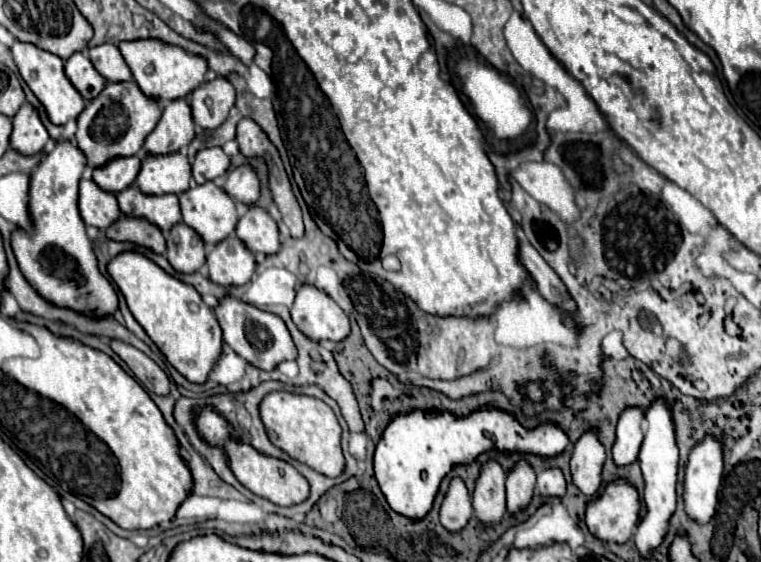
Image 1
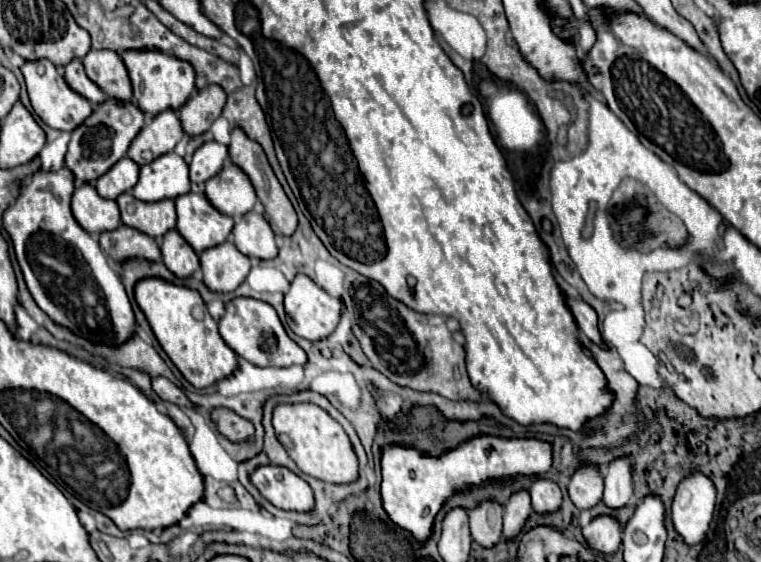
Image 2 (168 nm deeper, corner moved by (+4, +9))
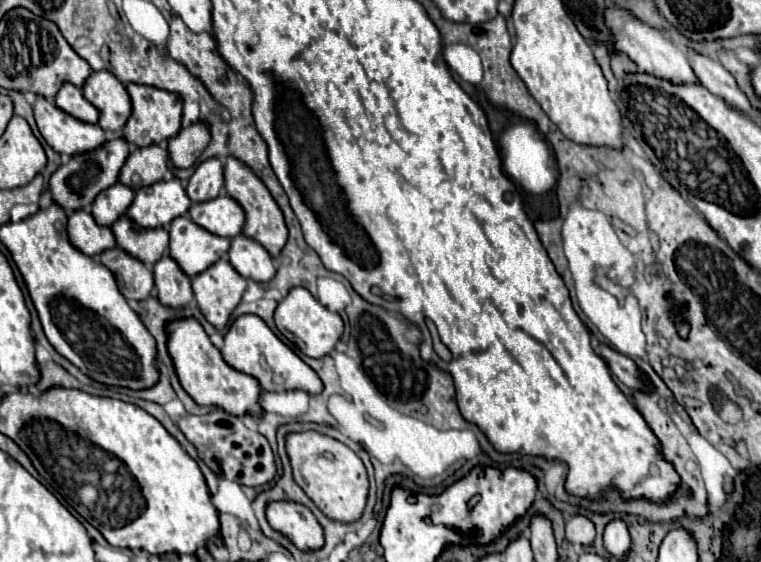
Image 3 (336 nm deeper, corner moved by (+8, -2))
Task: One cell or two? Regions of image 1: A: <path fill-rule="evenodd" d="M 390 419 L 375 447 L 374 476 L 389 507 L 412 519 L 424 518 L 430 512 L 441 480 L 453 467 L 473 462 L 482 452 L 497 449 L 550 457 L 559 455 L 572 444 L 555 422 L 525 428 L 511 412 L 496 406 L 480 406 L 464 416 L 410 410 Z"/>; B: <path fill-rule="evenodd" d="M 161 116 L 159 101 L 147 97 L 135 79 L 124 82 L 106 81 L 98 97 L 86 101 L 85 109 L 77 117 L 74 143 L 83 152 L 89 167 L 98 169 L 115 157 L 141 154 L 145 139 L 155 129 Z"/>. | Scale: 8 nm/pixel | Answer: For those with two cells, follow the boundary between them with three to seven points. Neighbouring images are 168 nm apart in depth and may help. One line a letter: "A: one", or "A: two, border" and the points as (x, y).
A: one
B: one

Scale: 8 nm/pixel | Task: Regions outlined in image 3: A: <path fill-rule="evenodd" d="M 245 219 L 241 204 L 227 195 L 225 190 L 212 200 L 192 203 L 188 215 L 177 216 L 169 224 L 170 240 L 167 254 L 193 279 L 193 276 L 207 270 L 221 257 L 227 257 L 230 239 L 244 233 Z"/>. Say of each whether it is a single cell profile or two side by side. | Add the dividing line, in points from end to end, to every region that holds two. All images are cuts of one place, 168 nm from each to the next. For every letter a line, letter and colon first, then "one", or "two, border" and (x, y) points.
A: two, border (187, 215), (212, 233), (229, 239)

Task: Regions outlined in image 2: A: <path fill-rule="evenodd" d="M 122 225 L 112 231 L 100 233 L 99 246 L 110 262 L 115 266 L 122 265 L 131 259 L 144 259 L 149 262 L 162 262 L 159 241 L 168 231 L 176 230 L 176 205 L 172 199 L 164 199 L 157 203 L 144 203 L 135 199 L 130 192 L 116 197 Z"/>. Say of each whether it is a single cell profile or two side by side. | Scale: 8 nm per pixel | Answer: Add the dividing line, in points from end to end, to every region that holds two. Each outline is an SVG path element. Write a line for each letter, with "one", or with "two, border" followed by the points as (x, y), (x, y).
A: two, border (122, 225), (127, 224), (132, 228), (137, 228), (153, 236), (158, 241)

